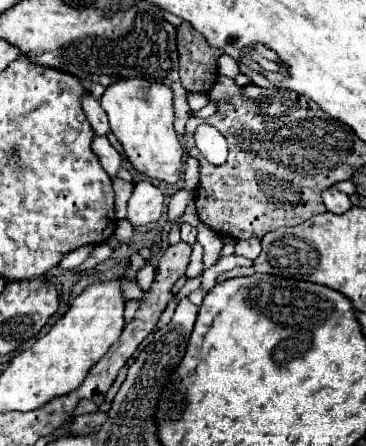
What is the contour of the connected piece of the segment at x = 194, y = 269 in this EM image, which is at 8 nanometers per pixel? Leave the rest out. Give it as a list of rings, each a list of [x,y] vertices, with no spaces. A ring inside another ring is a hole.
[[[197,242],[193,246],[193,254],[191,254],[191,262],[187,266],[185,278],[197,278],[203,272],[203,246]]]

